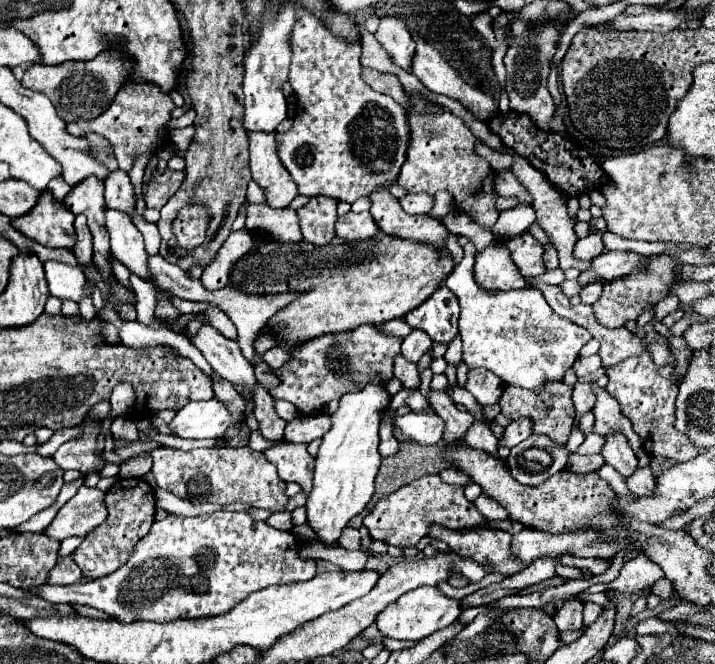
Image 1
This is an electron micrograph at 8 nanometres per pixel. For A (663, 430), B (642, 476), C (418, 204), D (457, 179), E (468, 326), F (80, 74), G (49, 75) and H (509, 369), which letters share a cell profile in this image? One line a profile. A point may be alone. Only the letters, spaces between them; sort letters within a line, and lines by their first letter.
A
B
C
D
E H
F G

